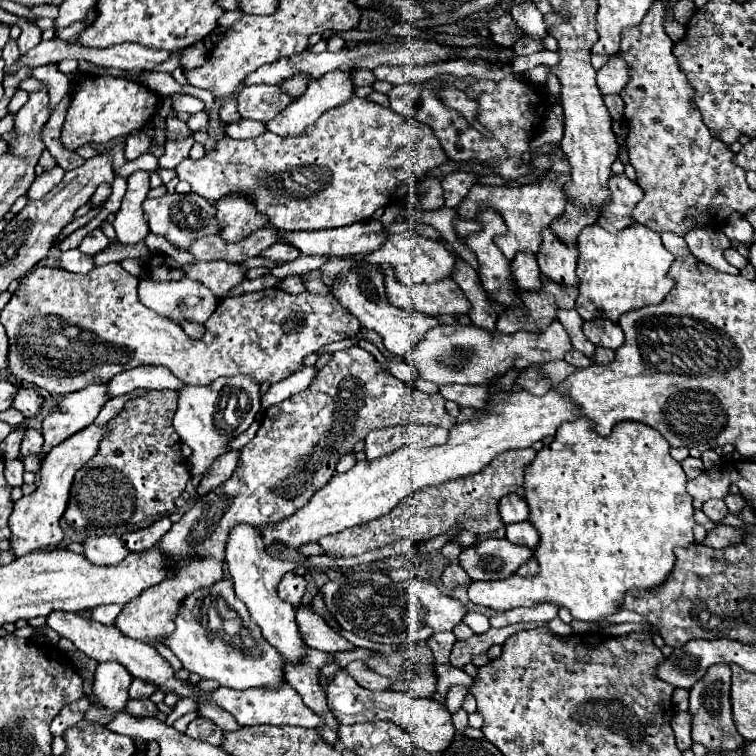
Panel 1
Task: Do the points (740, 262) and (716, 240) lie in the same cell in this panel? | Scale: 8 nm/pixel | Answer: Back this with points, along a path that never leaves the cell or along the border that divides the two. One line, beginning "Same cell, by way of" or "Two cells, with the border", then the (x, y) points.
Two cells, with the border (734, 245), (724, 251), (724, 257), (730, 265), (740, 270)

